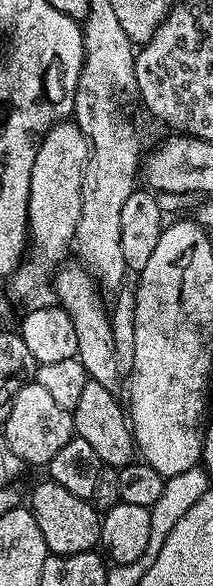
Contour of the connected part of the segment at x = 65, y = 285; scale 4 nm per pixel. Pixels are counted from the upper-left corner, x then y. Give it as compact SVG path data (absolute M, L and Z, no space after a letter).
M75 265L71 271L71 279L54 280L55 295L58 306L69 313L69 321L73 321L73 329L77 329L77 358L85 365L88 379L97 381L97 385L105 385L105 389L118 392L121 374L117 367L114 352L113 329L108 308L103 308L104 292L97 289L97 284L86 267Z

